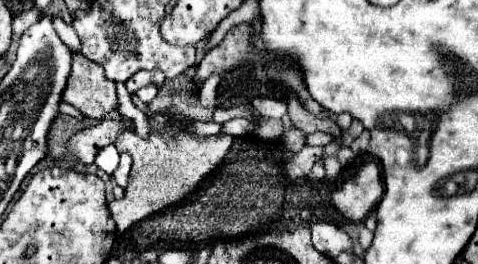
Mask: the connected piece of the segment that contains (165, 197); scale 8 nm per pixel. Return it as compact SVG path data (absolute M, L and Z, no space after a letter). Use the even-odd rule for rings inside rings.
M169 110L157 112L149 118L149 138L139 138L137 132L126 131L118 136L116 147L119 153L129 152L133 159L133 168L129 174L129 184L121 200L109 202L111 216L117 224L119 232L125 232L131 224L159 212L171 204L181 202L193 192L203 176L215 170L231 148L231 136L197 136L189 124L183 124L183 116L175 116ZM153 126L161 126L173 134L173 140L165 140L161 134L153 130Z

